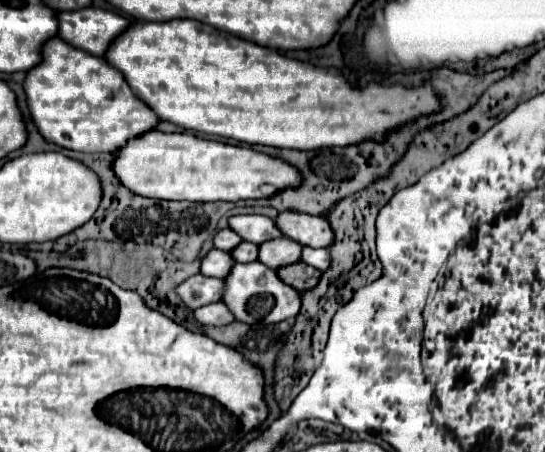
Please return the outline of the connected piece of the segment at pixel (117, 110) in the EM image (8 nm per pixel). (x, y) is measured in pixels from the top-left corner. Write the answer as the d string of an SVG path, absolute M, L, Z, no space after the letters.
M59 37L45 43L43 61L27 73L23 87L41 135L71 151L117 153L129 139L153 131L161 121L131 91L121 71L111 67L103 57L89 55Z

